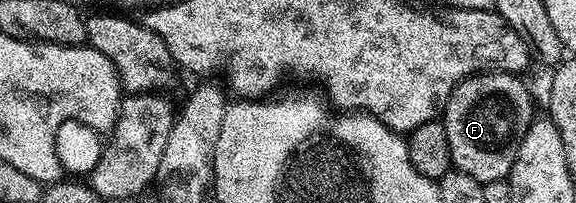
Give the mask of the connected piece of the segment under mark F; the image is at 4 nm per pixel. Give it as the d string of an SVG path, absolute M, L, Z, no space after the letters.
M504 71L471 75L454 86L446 102L444 122L452 164L482 184L509 176L516 153L520 153L520 141L536 117L534 99L522 79Z

